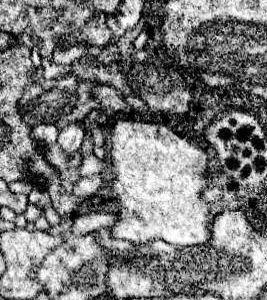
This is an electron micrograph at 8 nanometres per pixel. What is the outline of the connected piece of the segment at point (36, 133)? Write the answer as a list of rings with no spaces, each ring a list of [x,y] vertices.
[[[36,125],[36,127],[32,127],[30,137],[32,137],[34,141],[42,143],[42,145],[48,145],[48,143],[56,141],[56,137],[58,137],[58,129],[56,129],[54,125]]]

